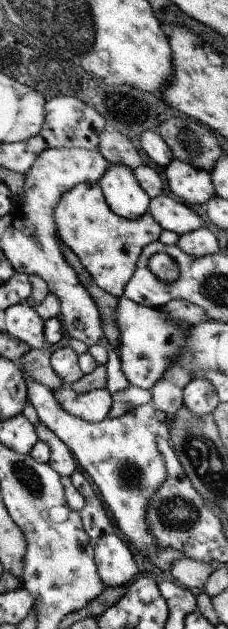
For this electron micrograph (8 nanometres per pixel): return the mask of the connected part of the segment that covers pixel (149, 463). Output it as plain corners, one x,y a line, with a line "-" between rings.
25,375
28,395
30,402
36,409
40,422
51,429
68,448
71,453
79,460
80,467
92,477
92,481
98,487
106,507
110,509
110,513
114,516
116,526
124,534
137,549
147,557
153,558
153,553
159,549
158,540
155,539
148,525
147,511
150,501
154,499
156,491
162,486
167,479
167,469
164,455
160,453
158,447
158,428
161,426
162,420
151,403
139,407
135,407
132,411
128,411
118,418
106,417
102,422
88,422
79,419
63,409
62,403
57,401
55,393
48,387
33,381
28,375

